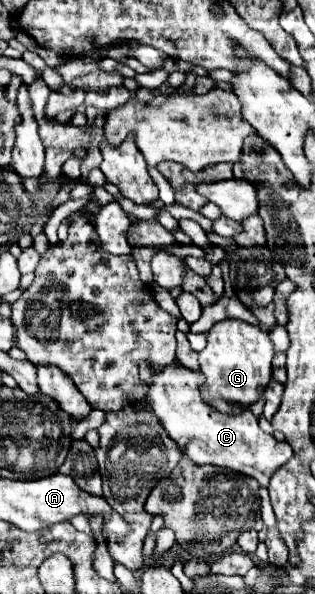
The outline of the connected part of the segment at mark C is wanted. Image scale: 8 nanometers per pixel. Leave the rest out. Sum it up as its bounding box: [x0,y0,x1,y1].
[140,362,292,488]

